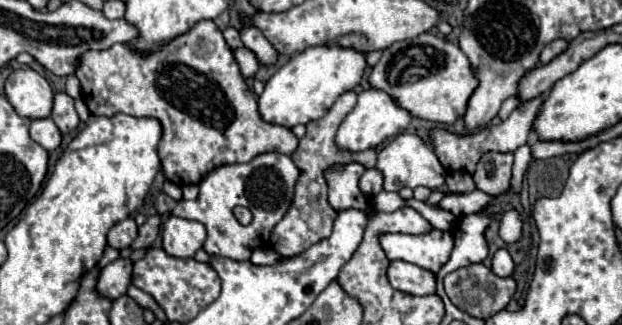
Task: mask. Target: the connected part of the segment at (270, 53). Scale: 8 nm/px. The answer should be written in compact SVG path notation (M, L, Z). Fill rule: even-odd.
M243 28L241 30L243 44L257 56L263 66L273 66L279 58L279 52L271 46L271 42L257 30L257 28Z

